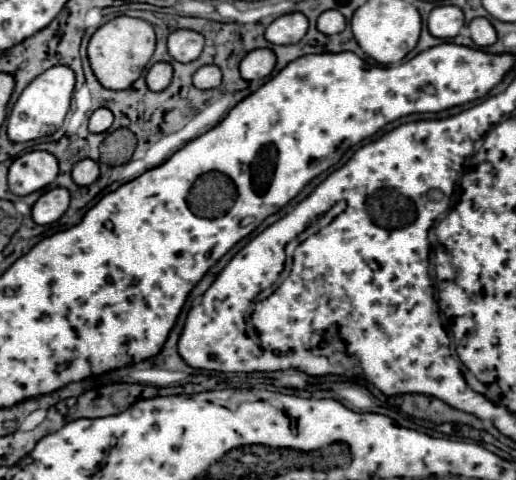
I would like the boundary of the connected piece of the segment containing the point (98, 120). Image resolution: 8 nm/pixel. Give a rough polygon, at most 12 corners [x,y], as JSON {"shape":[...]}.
{"shape":[[101,107],[89,119],[91,133],[105,133],[113,123],[111,111]]}

